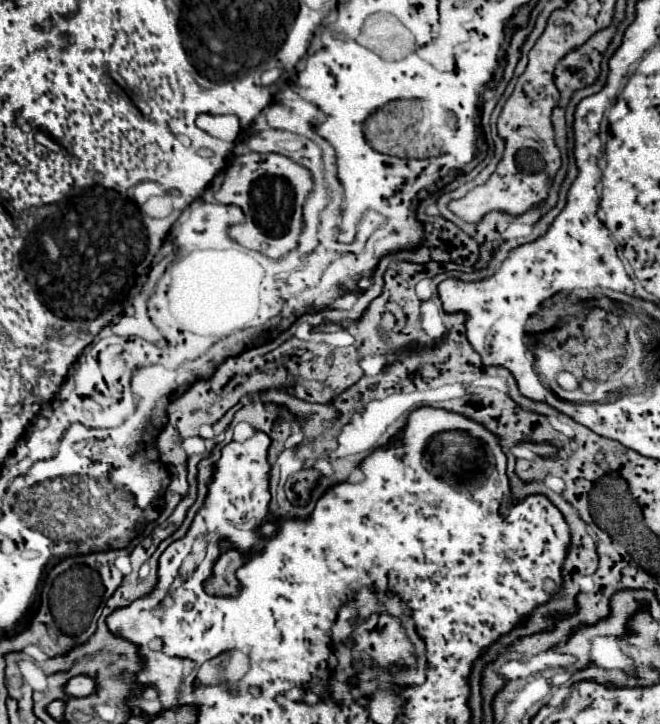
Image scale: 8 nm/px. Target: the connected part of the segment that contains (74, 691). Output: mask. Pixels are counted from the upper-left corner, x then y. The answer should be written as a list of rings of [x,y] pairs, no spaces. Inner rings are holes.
[[[78,676],[78,678],[72,678],[66,686],[66,692],[70,696],[88,696],[94,692],[94,680],[92,678],[86,678],[86,676]]]

